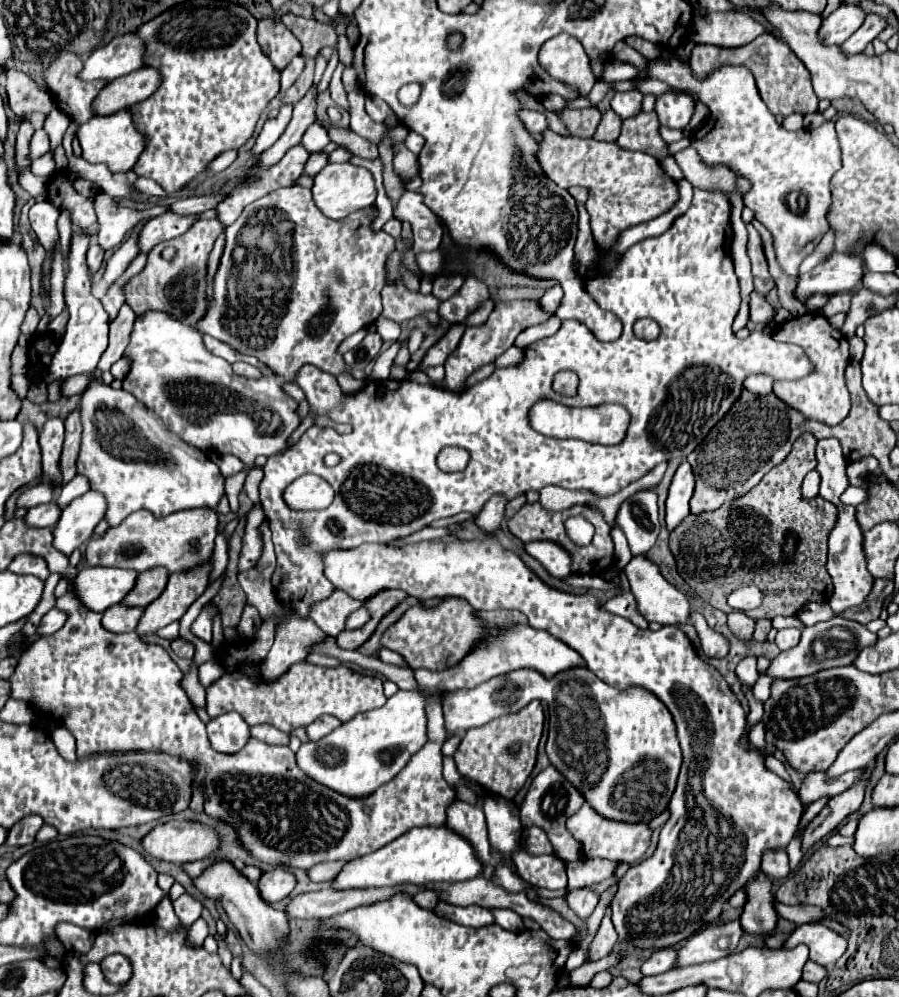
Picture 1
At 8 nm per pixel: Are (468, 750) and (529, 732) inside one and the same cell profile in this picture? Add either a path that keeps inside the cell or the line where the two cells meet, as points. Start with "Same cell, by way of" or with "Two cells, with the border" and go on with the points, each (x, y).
Same cell, by way of (493, 732), (529, 733)

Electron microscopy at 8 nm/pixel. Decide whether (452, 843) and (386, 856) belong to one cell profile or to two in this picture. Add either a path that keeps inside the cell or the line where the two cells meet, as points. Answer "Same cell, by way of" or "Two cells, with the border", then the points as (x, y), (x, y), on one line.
Same cell, by way of (452, 847), (438, 850)

